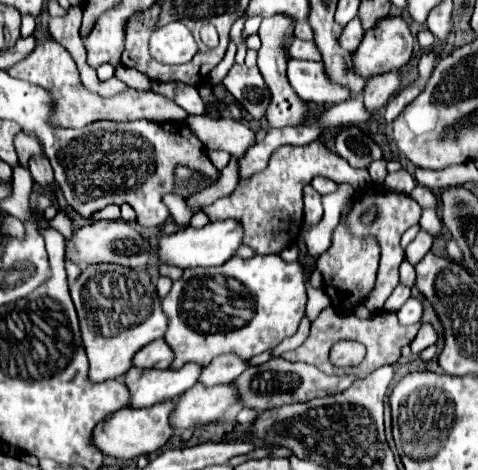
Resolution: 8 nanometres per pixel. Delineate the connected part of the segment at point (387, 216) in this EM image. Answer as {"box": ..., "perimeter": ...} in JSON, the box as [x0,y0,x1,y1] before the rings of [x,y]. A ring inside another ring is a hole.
{"box":[341,188,419,312],"perimeter":[[[365,188],[353,198],[353,208],[341,216],[341,224],[345,224],[345,228],[349,228],[349,232],[353,232],[353,236],[375,236],[379,246],[381,246],[381,260],[379,260],[379,274],[377,274],[377,282],[375,282],[375,288],[373,292],[369,294],[369,304],[367,308],[371,312],[379,312],[385,304],[385,300],[391,296],[391,292],[395,290],[395,286],[399,284],[399,266],[405,259],[405,253],[399,240],[403,236],[403,232],[407,228],[411,228],[413,224],[419,222],[419,204],[407,196],[407,194],[401,194],[401,192],[393,192],[393,190],[387,190],[387,188],[369,188],[365,192]],[[375,206],[379,210],[379,220],[373,224],[373,226],[363,226],[359,216],[361,212],[365,212],[367,208]]]}

